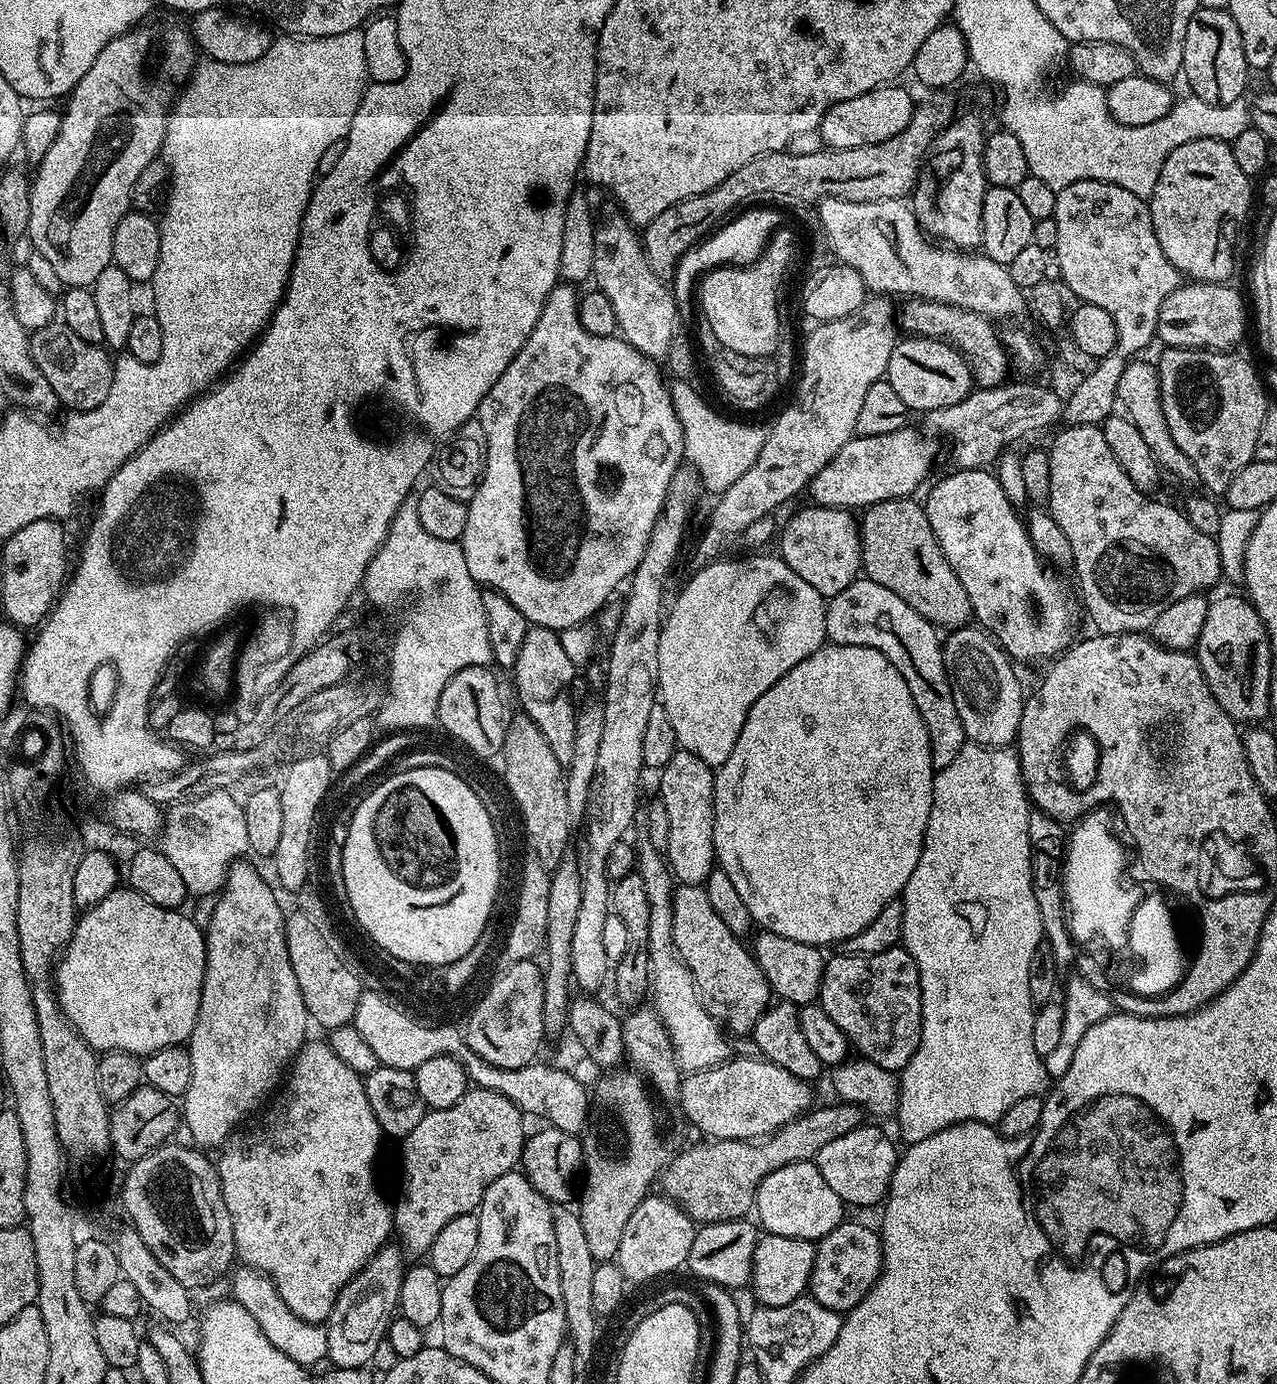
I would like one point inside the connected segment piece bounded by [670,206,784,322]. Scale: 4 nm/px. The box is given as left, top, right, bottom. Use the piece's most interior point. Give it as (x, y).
(740, 241)

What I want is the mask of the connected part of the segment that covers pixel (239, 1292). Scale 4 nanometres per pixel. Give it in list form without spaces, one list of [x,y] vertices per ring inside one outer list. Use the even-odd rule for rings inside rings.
[[[243,1266],[237,1267],[231,1276],[231,1299],[237,1300],[246,1310],[250,1310],[250,1314],[254,1318],[254,1322],[258,1322],[262,1334],[266,1334],[266,1338],[270,1338],[270,1342],[274,1342],[274,1346],[278,1346],[278,1350],[282,1350],[282,1354],[286,1354],[294,1362],[305,1366],[312,1366],[315,1360],[323,1361],[327,1357],[326,1327],[298,1318],[298,1314],[294,1314],[294,1310],[290,1310],[290,1306],[286,1306],[286,1302],[282,1302],[282,1298],[269,1276],[259,1272],[257,1268]]]

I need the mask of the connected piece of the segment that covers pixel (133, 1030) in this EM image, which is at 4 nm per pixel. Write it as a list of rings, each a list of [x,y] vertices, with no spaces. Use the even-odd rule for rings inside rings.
[[[118,886],[109,896],[102,898],[102,902],[98,902],[93,908],[87,909],[77,919],[76,929],[72,931],[68,947],[64,949],[54,969],[54,987],[62,1010],[68,1015],[68,1020],[78,1029],[81,1038],[97,1053],[129,1052],[143,1058],[150,1055],[154,1050],[162,1050],[171,1044],[183,1045],[192,1035],[198,1018],[198,1006],[202,998],[208,942],[205,929],[196,925],[191,915],[183,916],[184,914],[180,910],[154,906],[154,902],[142,898],[142,894],[138,894],[133,888]]]

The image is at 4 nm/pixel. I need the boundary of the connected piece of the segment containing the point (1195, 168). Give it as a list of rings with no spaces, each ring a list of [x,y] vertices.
[[[1202,138],[1186,142],[1186,146],[1178,146],[1178,150],[1174,150],[1174,154],[1166,158],[1148,200],[1154,234],[1158,238],[1158,246],[1162,246],[1162,254],[1166,254],[1173,266],[1193,281],[1206,284],[1227,281],[1236,264],[1236,235],[1248,216],[1248,207],[1252,200],[1254,204],[1253,181],[1246,174],[1242,174],[1238,162],[1234,162],[1229,141]]]

